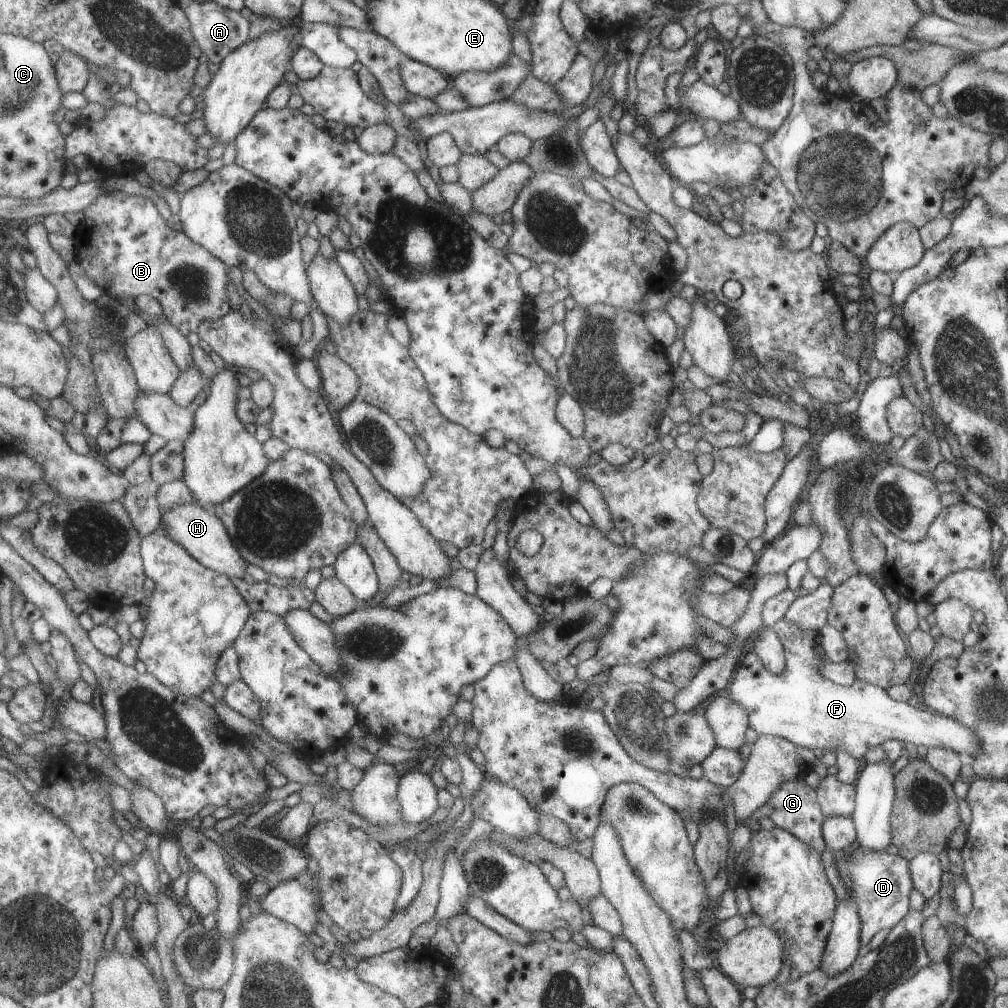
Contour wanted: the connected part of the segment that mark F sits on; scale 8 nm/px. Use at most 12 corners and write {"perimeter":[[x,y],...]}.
{"perimeter":[[772,629],[785,670],[746,653],[726,688],[757,735],[864,758],[895,739],[979,738],[951,718],[855,679],[821,676],[817,632]]}

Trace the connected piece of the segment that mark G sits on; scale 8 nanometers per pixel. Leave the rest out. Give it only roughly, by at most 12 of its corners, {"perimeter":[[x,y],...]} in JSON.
{"perimeter":[[801,776],[781,780],[768,817],[819,853],[825,816]]}

